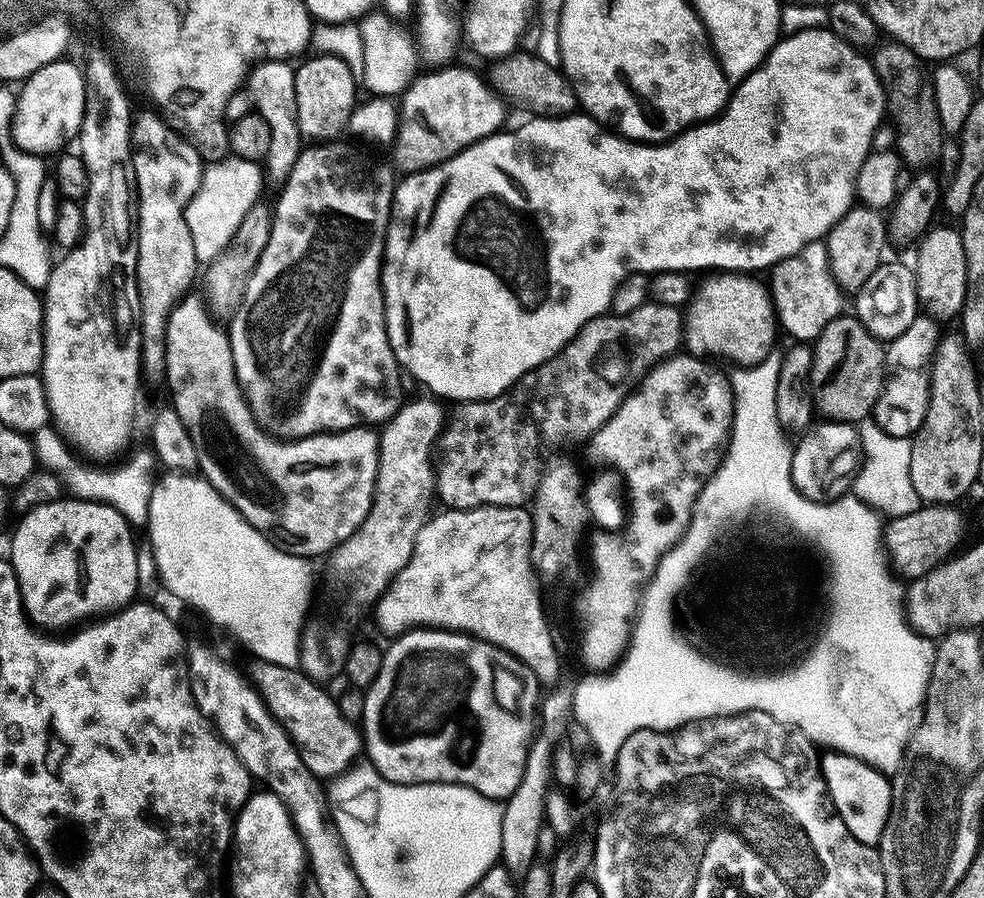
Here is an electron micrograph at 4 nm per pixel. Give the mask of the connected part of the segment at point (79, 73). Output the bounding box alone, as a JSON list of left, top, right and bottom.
[12,58,87,156]

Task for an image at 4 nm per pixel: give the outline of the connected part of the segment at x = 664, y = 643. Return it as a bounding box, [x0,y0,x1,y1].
[571,354,936,774]

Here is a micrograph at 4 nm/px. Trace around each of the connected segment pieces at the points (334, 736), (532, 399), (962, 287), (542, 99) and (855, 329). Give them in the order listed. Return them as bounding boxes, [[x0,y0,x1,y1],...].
[[254,660,364,778],[436,302,685,509],[916,227,966,321],[490,50,577,118],[812,314,885,425]]

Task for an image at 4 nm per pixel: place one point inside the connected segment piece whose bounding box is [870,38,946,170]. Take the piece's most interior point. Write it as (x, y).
(900, 70)

